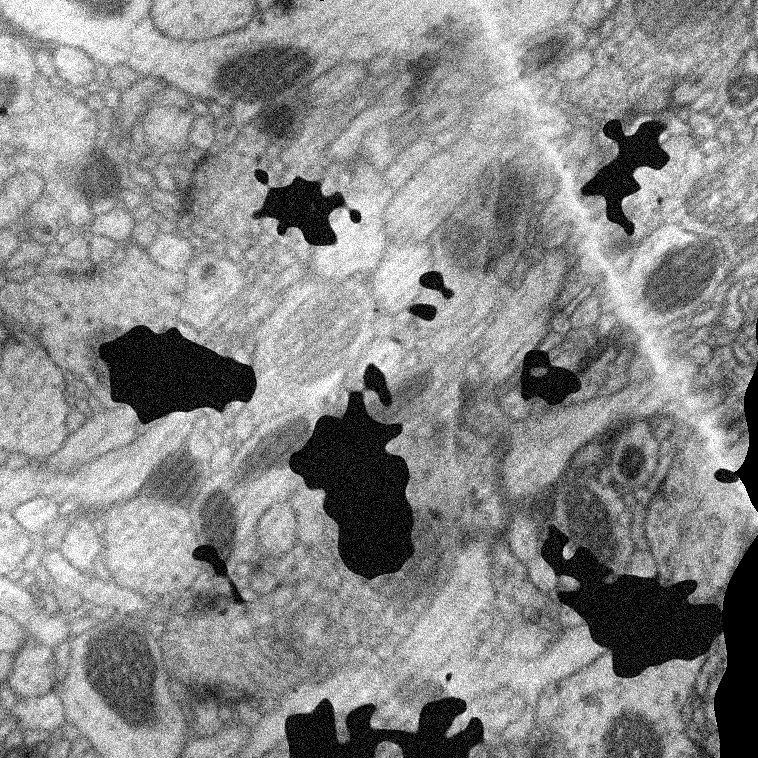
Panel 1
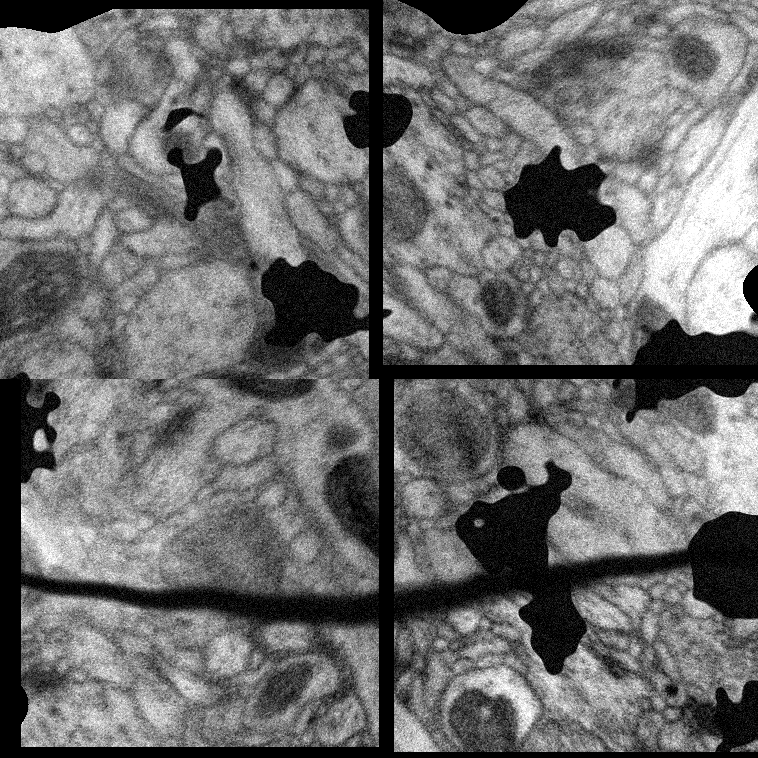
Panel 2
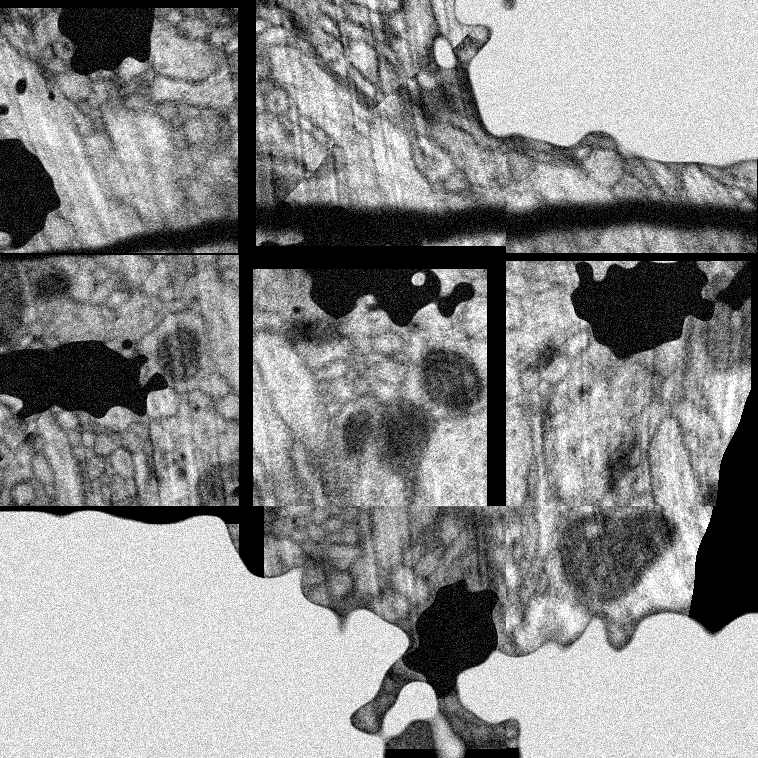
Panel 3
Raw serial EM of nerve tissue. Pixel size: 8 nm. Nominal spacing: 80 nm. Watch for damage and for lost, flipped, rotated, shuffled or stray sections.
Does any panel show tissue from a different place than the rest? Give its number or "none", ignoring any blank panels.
none

